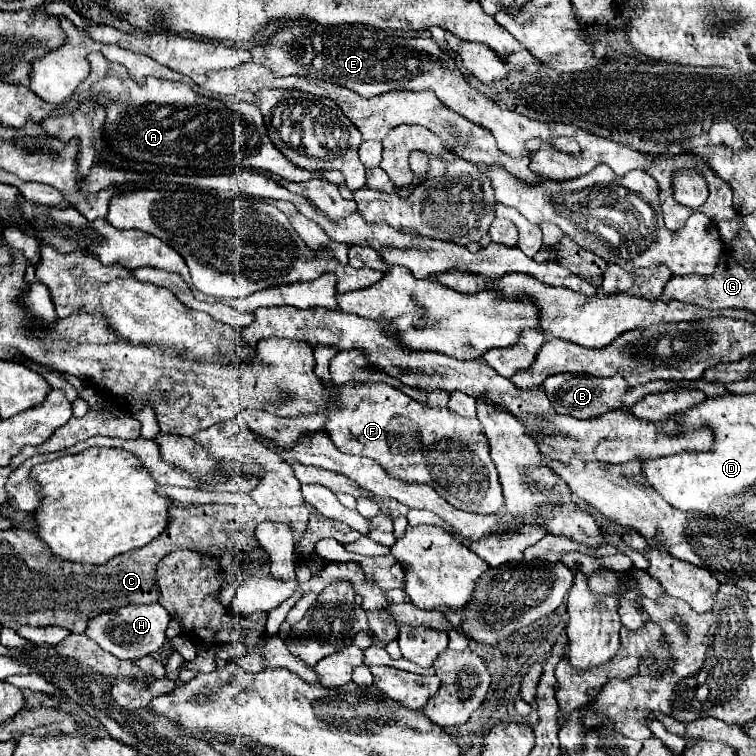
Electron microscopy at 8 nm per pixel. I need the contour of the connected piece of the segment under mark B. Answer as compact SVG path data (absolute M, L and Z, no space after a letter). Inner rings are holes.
M559 373L559 375L551 375L549 379L545 379L543 387L549 395L549 399L553 399L553 407L557 413L565 413L577 419L593 419L603 415L605 411L611 409L621 409L625 405L635 405L637 401L645 399L649 393L665 393L665 391L673 391L677 387L683 387L685 381L665 381L665 379L655 379L651 383L645 385L637 385L637 387L629 387L625 383L625 379L621 379L621 375L613 375L613 377L593 377L593 375L571 375L571 373Z

